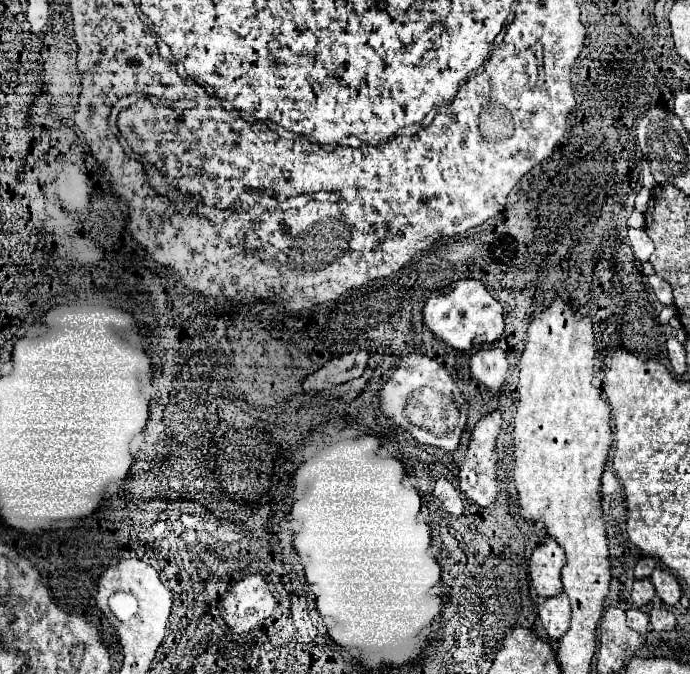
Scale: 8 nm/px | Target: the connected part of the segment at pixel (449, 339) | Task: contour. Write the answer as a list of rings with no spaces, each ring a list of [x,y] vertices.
[[[458,280],[444,292],[436,292],[426,298],[422,308],[422,318],[426,328],[446,346],[454,350],[470,350],[476,340],[494,342],[504,332],[502,304],[490,296],[480,280]]]

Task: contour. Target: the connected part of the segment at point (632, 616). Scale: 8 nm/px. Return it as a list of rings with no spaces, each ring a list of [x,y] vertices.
[[[632,608],[632,610],[626,610],[626,616],[628,616],[628,626],[640,634],[646,634],[650,630],[650,620],[648,620],[648,614],[638,610],[638,608]]]

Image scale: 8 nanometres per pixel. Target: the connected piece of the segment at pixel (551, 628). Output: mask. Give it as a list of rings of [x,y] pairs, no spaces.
[[[562,592],[558,596],[546,598],[538,606],[538,616],[540,616],[548,636],[552,640],[558,640],[568,630],[568,622],[570,622],[570,600],[568,600],[568,596]]]

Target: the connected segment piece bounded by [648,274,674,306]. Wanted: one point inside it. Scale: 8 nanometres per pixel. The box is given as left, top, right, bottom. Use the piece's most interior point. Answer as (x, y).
(663, 290)

